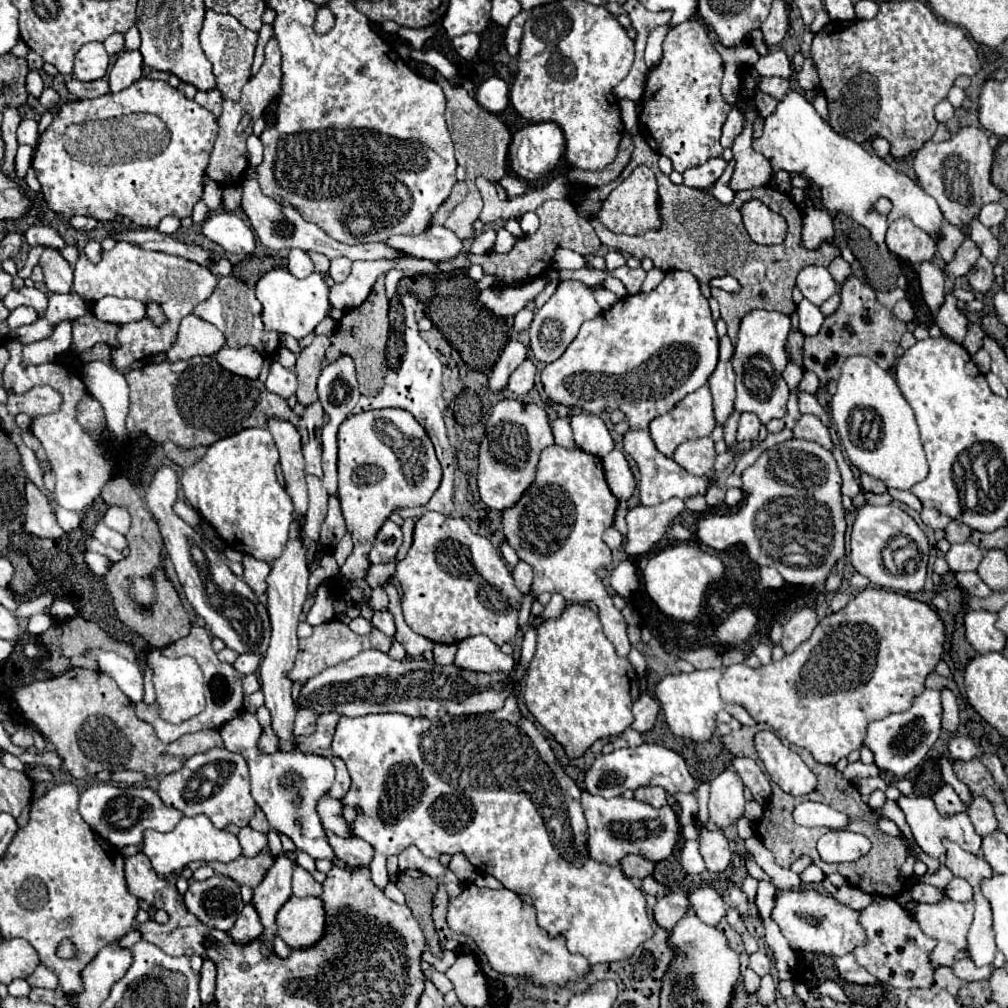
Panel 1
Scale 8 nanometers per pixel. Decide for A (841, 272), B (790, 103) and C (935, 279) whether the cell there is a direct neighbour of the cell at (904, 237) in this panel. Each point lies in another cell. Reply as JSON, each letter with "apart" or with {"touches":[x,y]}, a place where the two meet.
{"A":"apart","B":{"touches":[912,222]},"C":{"touches":[924,260]}}

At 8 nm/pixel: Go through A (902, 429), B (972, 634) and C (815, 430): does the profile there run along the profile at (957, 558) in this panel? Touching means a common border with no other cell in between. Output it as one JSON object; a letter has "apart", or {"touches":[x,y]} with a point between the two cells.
{"A":"apart","B":"apart","C":"apart"}

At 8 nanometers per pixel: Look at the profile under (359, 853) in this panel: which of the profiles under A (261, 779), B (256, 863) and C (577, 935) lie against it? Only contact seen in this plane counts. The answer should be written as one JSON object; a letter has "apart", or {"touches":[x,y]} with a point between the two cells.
{"A":{"touches":[330,845]},"B":"apart","C":{"touches":[370,844]}}

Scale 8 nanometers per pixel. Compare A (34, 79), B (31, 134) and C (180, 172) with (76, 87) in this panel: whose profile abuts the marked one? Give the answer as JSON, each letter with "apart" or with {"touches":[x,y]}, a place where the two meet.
{"A":"apart","B":"apart","C":{"touches":[90,98]}}

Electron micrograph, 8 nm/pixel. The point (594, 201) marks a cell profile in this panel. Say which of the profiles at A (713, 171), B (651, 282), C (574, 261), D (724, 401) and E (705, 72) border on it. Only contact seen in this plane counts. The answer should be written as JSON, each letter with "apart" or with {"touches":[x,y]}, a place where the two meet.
{"A":{"touches":[694,187]},"B":{"touches":[660,268]},"C":"apart","D":{"touches":[731,340]},"E":{"touches":[644,138]}}

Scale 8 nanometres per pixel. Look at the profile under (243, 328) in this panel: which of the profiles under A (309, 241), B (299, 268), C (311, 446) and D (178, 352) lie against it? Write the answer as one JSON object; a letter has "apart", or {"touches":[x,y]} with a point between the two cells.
{"A":"apart","B":"apart","C":"apart","D":{"touches":[212,324]}}

